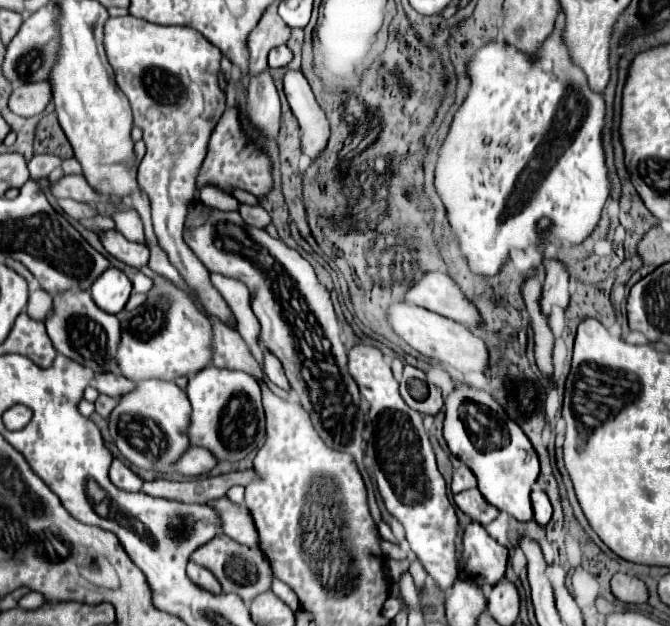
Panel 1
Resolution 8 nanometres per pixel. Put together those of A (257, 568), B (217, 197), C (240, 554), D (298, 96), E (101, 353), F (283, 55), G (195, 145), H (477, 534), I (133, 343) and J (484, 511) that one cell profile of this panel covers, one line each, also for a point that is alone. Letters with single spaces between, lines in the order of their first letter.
A C
B
D
E
F
G
H
I
J

